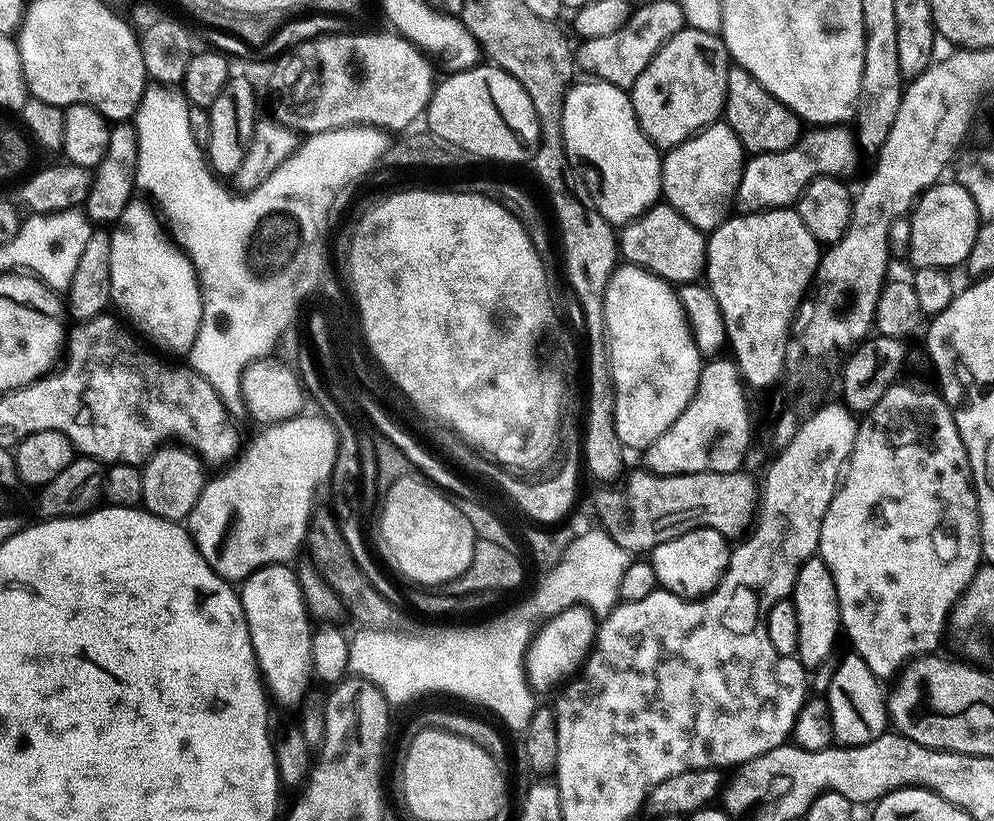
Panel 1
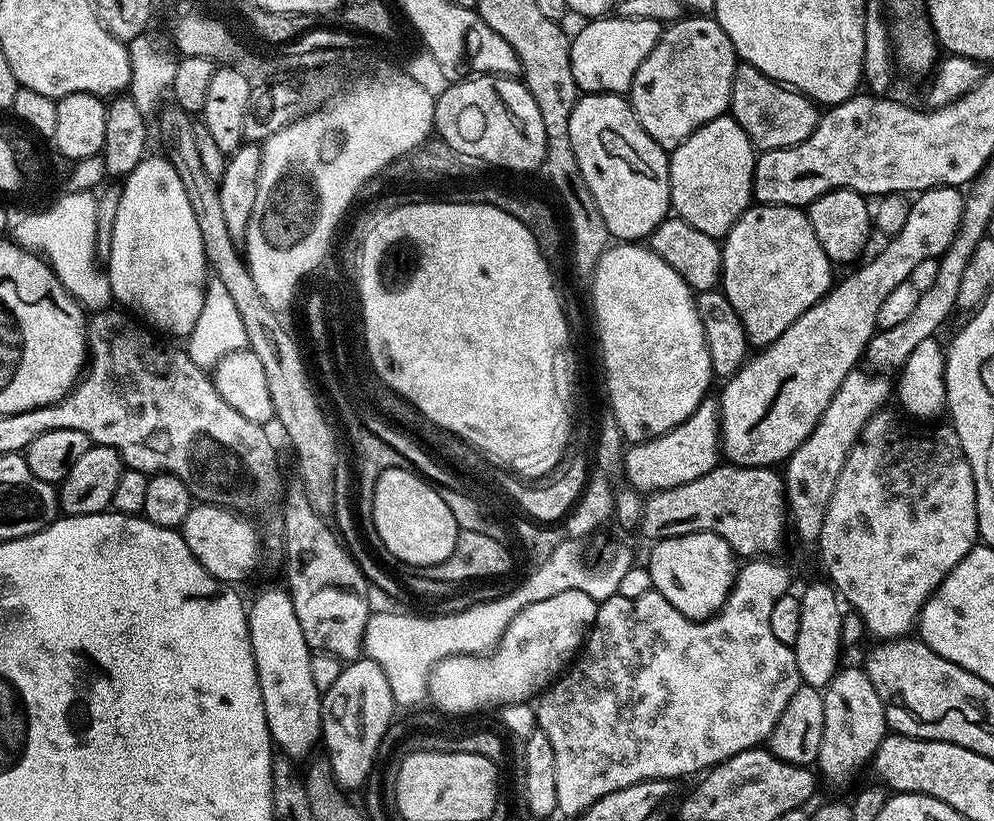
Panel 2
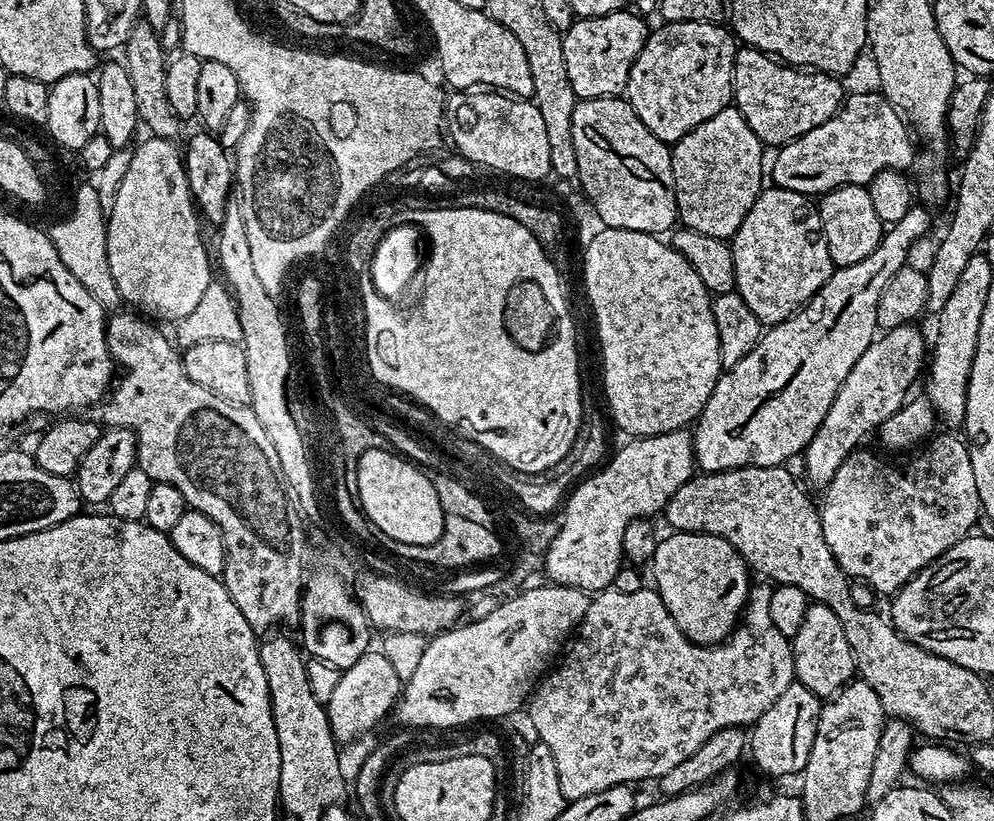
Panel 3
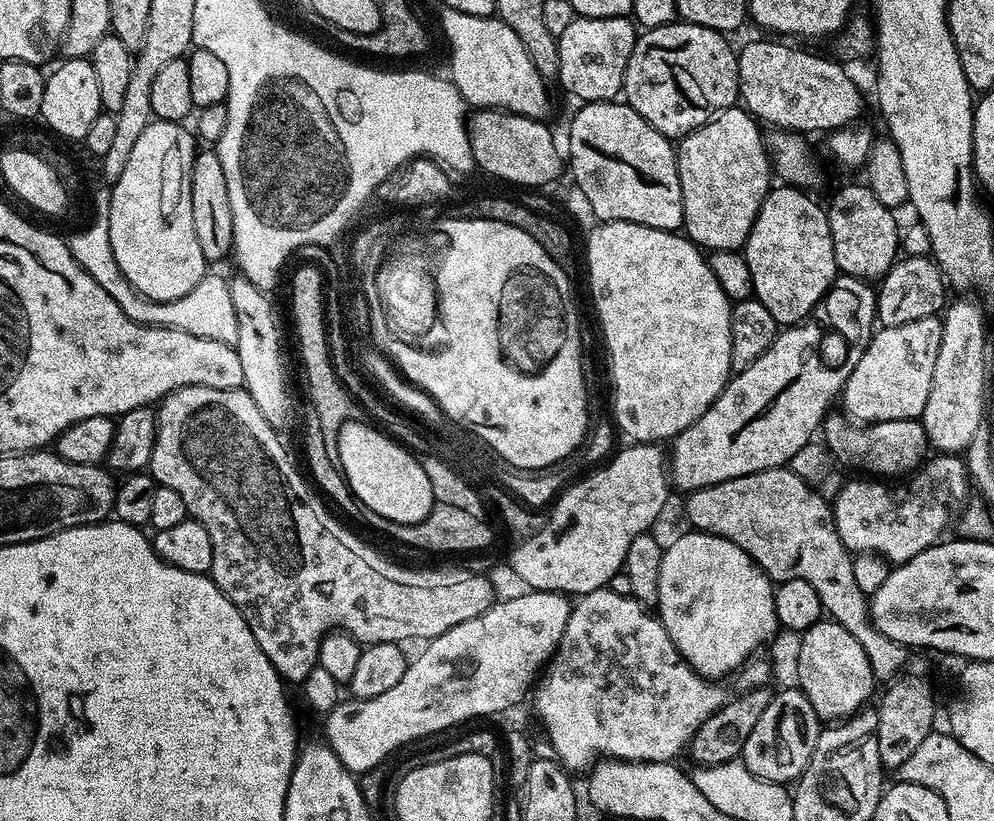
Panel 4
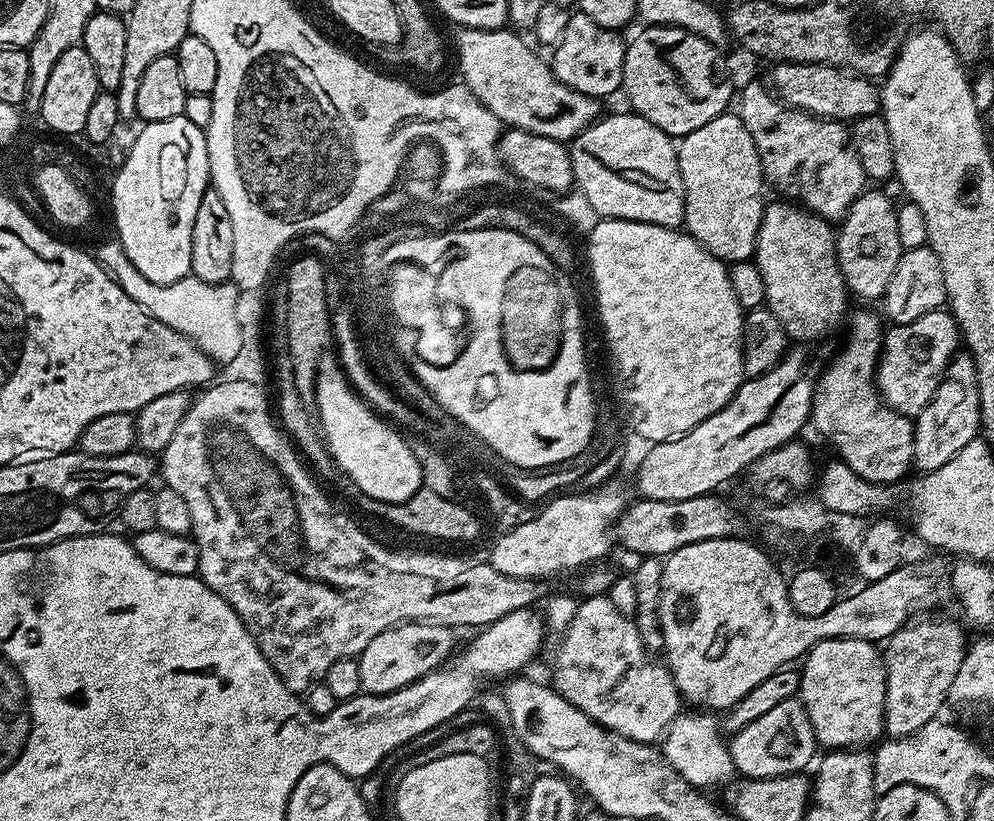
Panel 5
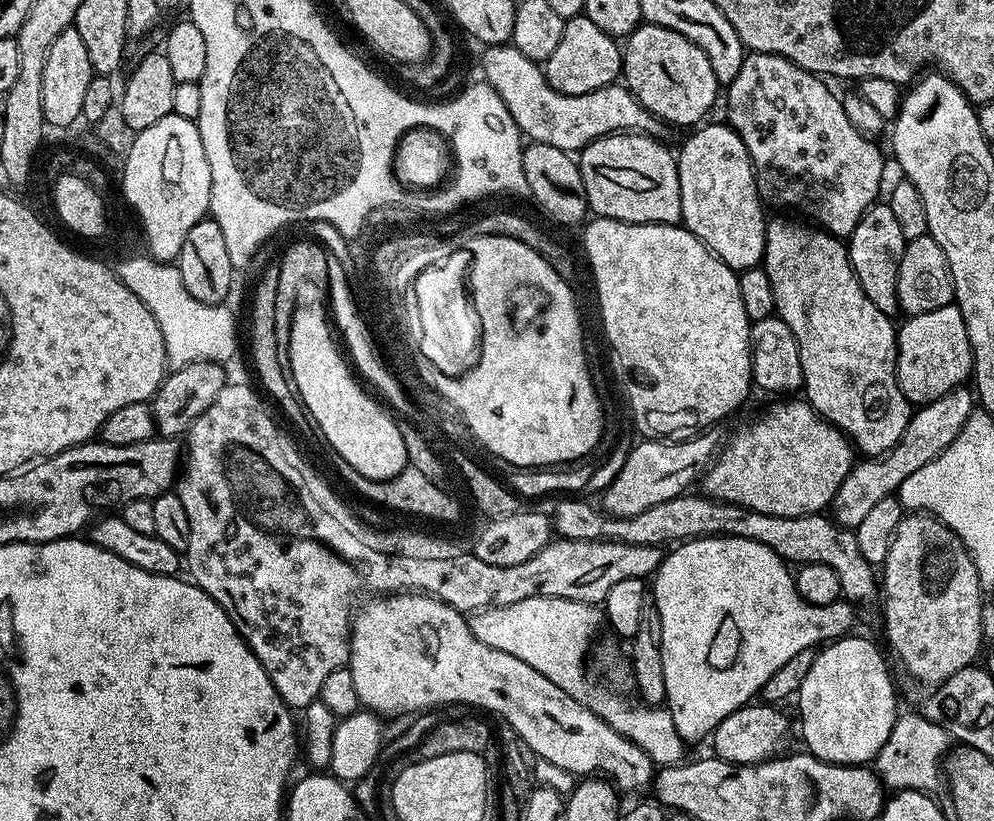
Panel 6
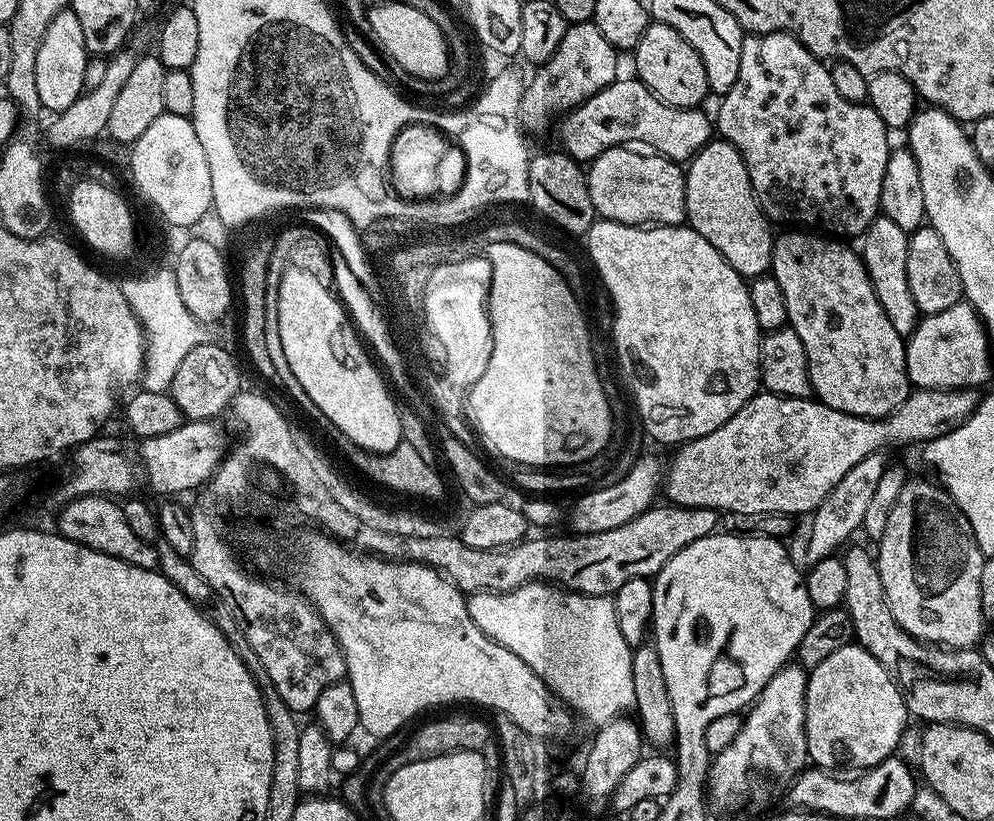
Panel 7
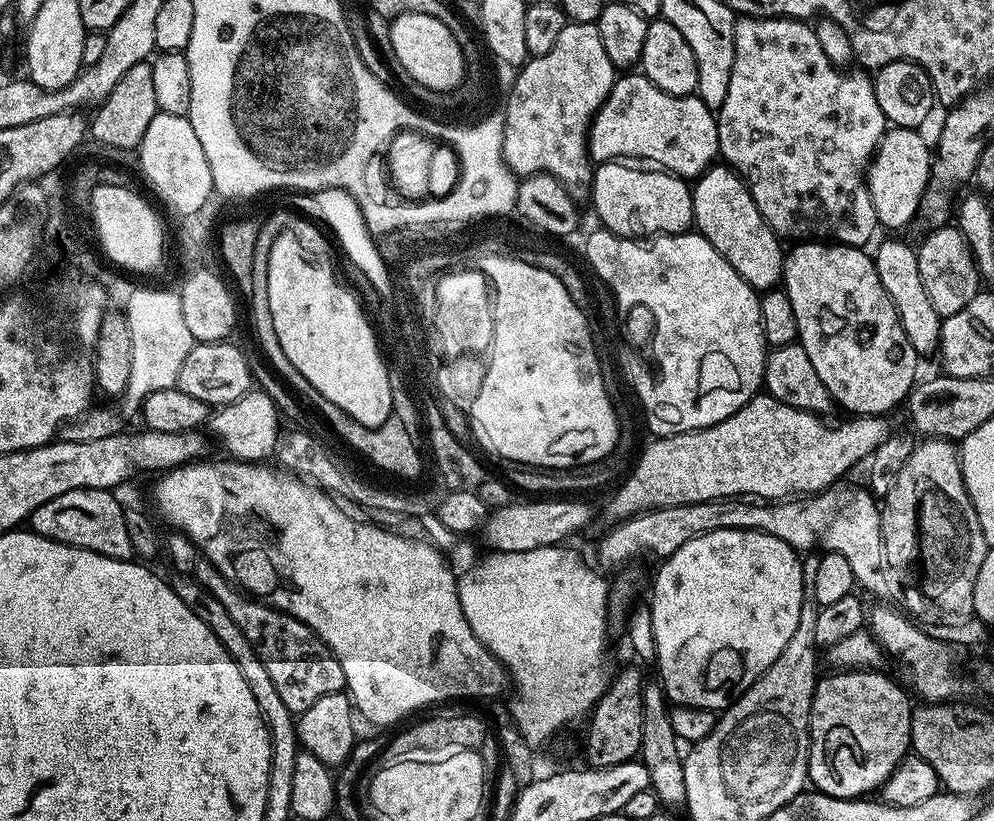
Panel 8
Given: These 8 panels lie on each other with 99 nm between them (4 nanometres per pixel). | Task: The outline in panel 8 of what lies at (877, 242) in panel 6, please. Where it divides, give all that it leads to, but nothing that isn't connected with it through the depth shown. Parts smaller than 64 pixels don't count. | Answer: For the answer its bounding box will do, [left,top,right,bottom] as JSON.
[874,240,942,358]

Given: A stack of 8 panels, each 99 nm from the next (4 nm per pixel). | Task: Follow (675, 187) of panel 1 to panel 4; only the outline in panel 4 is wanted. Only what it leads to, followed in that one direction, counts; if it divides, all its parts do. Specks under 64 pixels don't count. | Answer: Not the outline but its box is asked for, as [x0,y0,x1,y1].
[676,107,774,253]

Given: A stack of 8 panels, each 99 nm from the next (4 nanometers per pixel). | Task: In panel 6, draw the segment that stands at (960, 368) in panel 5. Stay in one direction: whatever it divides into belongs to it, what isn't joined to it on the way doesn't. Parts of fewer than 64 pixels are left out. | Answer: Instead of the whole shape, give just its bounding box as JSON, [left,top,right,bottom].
[830,386,974,530]

